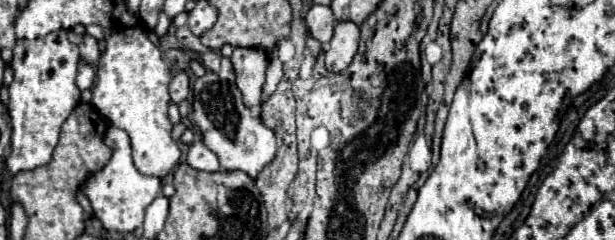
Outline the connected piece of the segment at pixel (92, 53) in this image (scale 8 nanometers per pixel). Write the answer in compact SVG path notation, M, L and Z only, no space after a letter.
M89 34L83 36L83 42L79 44L79 50L81 50L81 56L87 64L95 64L99 60L99 46L97 46L97 40Z

